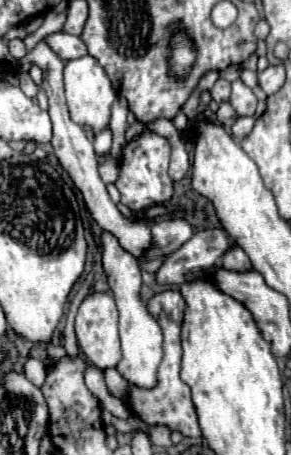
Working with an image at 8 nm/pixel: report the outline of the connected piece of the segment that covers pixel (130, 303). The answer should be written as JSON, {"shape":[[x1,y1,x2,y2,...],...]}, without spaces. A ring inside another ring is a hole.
{"shape":[[101,232,101,244,103,244,103,270,107,274,109,292,117,302,119,310,119,336,121,336,121,352,123,358,117,366,119,374,139,386,139,388,153,388,157,384,157,368,163,358,163,336,157,320,149,314,147,304,141,300,141,270,137,260,125,252,119,244,119,240,111,232]]}

